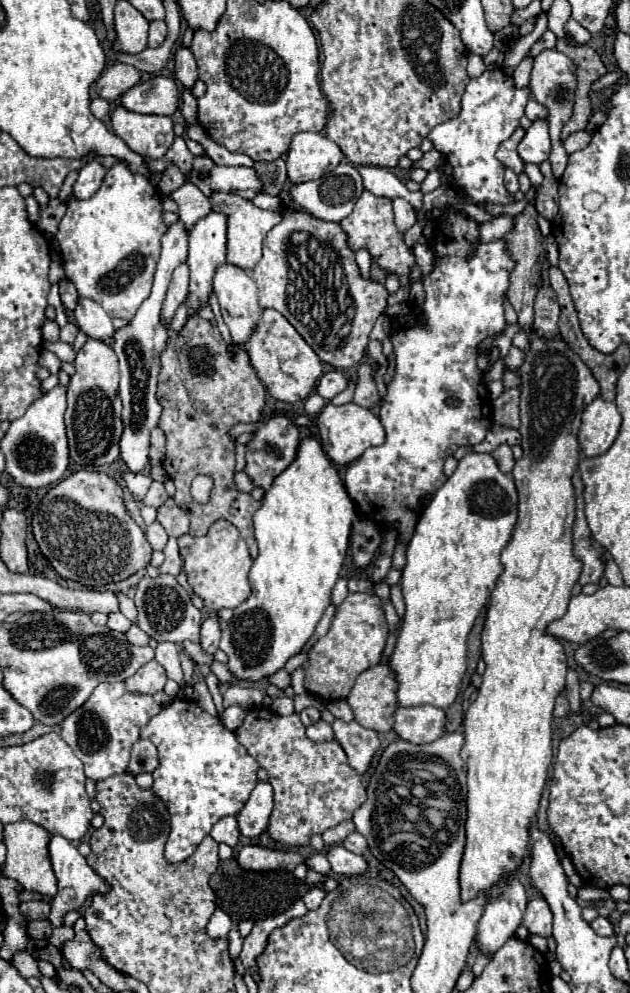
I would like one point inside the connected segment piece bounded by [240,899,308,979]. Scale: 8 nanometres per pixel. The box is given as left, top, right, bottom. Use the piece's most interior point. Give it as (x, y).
(253, 944)

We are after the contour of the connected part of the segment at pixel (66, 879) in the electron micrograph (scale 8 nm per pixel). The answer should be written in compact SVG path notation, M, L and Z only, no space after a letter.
M52 835L50 837L50 843L48 843L48 853L50 853L50 863L52 863L52 869L56 873L56 879L58 879L58 895L52 899L52 913L50 913L50 923L54 927L60 927L62 925L62 917L64 913L68 911L74 911L78 909L88 895L94 895L94 893L106 893L108 891L108 885L102 881L100 875L96 875L90 865L86 863L86 859L78 853L78 849L64 837L60 835Z

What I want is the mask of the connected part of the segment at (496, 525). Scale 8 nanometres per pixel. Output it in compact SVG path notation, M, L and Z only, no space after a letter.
M470 453L460 459L452 477L448 477L444 487L434 493L424 509L406 549L406 565L400 583L406 601L406 615L390 661L392 669L398 673L398 703L402 707L430 703L446 709L454 703L466 671L466 637L504 571L500 553L510 541L518 513L516 505L518 495L514 479L498 469L490 453Z

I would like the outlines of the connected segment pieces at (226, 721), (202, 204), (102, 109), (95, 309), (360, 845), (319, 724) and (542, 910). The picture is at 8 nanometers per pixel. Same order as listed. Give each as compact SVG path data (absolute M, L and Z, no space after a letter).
M232 705L228 709L224 709L224 715L222 715L222 725L230 731L236 731L236 727L242 725L242 721L246 719L246 713L248 709L246 707L240 707L240 705Z
M184 183L180 189L172 191L170 195L162 195L162 199L172 199L178 203L180 211L180 219L186 225L186 229L190 229L198 219L202 219L202 215L206 215L206 211L210 211L210 199L206 199L202 195L202 191L198 191L198 187L194 187L192 183Z
M94 97L90 109L92 109L92 115L94 115L96 119L104 119L104 117L108 115L108 111L110 111L110 105L108 105L106 99L102 99L102 97Z
M80 299L78 307L74 309L74 317L82 333L86 333L92 339L112 345L114 341L112 319L98 303L94 303L92 299Z
M354 831L344 839L344 847L356 855L362 855L362 851L366 849L366 839L358 831Z
M320 719L306 727L306 737L312 741L330 741L334 737L334 733L332 733L332 727Z
M536 897L528 903L522 925L528 929L530 935L540 935L540 937L546 937L546 939L552 935L550 907L542 897Z

